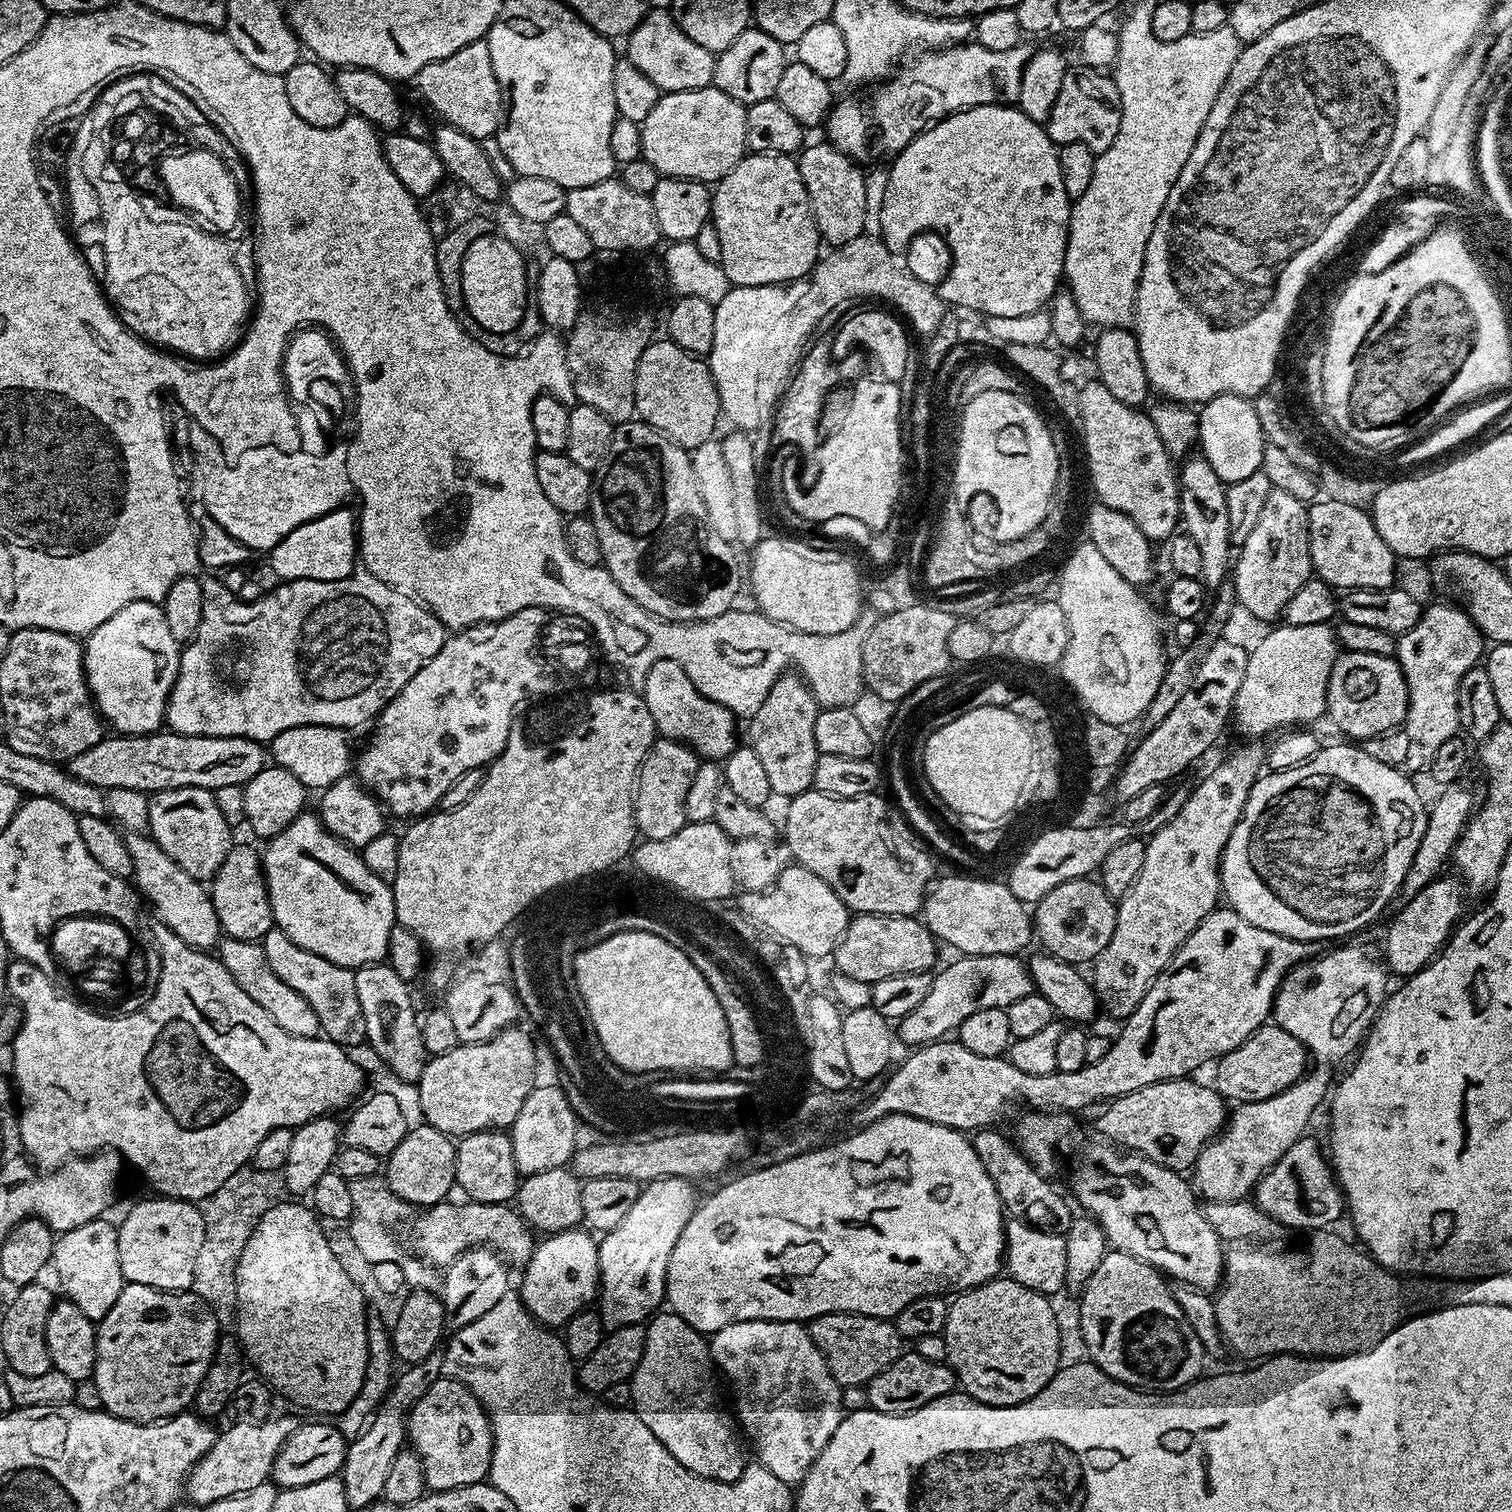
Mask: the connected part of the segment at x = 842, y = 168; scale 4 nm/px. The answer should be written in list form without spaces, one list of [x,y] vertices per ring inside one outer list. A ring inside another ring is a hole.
[[[809,143],[799,153],[798,163],[802,182],[806,186],[808,201],[812,207],[812,217],[825,245],[839,246],[854,242],[854,238],[865,235],[866,218],[866,175],[865,169],[851,156],[842,154],[833,144]]]

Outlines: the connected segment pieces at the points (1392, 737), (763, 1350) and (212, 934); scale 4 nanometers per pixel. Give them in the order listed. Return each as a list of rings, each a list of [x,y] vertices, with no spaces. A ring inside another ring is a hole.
[[[1440,602],[1444,604],[1432,604],[1423,609],[1420,621],[1415,629],[1416,645],[1412,644],[1411,635],[1401,635],[1398,640],[1399,651],[1394,659],[1400,663],[1402,674],[1408,683],[1408,716],[1399,728],[1382,736],[1371,736],[1363,741],[1362,747],[1370,758],[1378,758],[1378,762],[1386,762],[1386,766],[1397,768],[1399,772],[1413,774],[1429,767],[1438,751],[1438,746],[1446,742],[1446,738],[1457,735],[1460,727],[1458,718],[1458,682],[1462,682],[1462,674],[1466,670],[1477,667],[1481,663],[1486,652],[1486,640],[1481,636],[1476,624],[1463,607],[1456,602]]]
[[[794,1320],[734,1322],[711,1333],[710,1351],[713,1365],[718,1369],[722,1380],[724,1375],[724,1380],[732,1391],[739,1427],[746,1436],[748,1431],[749,1441],[752,1439],[756,1443],[755,1459],[766,1470],[770,1470],[774,1478],[782,1478],[782,1482],[790,1486],[799,1485],[808,1472],[808,1467],[815,1462],[818,1454],[822,1454],[826,1442],[830,1442],[834,1430],[838,1430],[846,1415],[845,1393],[834,1374],[830,1374],[830,1366],[826,1366],[826,1358],[822,1358],[818,1346],[814,1346],[807,1327]]]
[[[130,832],[124,836],[126,850],[130,850],[130,858],[134,858],[135,887],[145,901],[152,903],[158,919],[164,923],[167,931],[173,932],[182,942],[192,948],[212,950],[222,939],[222,929],[218,922],[218,914],[212,905],[209,889],[201,881],[195,880],[174,858],[170,858],[158,847],[151,835],[142,832]]]

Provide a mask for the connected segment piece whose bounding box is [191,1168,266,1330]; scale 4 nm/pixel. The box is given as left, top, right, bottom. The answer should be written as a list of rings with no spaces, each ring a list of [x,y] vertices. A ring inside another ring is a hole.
[[[243,1168],[235,1172],[204,1201],[200,1209],[203,1214],[204,1238],[198,1262],[194,1266],[194,1282],[191,1291],[202,1297],[212,1308],[221,1329],[230,1330],[235,1327],[237,1318],[237,1282],[236,1268],[245,1244],[252,1236],[254,1225],[254,1194],[262,1194],[262,1186],[266,1184],[266,1176],[253,1168]],[[240,1190],[254,1190],[248,1194],[240,1194]]]

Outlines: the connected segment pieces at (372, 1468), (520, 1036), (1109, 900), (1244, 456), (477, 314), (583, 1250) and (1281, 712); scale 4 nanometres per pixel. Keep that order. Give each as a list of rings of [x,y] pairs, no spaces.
[[[441,1349],[432,1351],[420,1363],[407,1365],[404,1372],[395,1377],[390,1393],[362,1433],[349,1443],[345,1451],[344,1466],[338,1473],[338,1478],[344,1484],[344,1497],[349,1509],[371,1509],[383,1497],[386,1474],[390,1474],[390,1466],[407,1439],[407,1411],[429,1392],[434,1382],[442,1378],[443,1369],[444,1354]]]
[[[509,1026],[496,1035],[492,1040],[487,1040],[481,1044],[462,1044],[457,1048],[450,1050],[441,1056],[433,1056],[427,1061],[422,1070],[418,1081],[420,1087],[420,1112],[423,1119],[432,1128],[437,1128],[440,1132],[445,1132],[446,1135],[453,1138],[463,1138],[474,1134],[475,1132],[486,1132],[489,1130],[508,1130],[511,1129],[514,1118],[518,1118],[518,1110],[522,1110],[522,1102],[526,1102],[526,1098],[532,1093],[532,1089],[537,1087],[538,1079],[536,1080],[536,1044],[532,1041],[532,1036],[528,1032],[523,1032],[520,1026]]]
[[[1081,878],[1079,880],[1067,880],[1058,886],[1054,886],[1054,890],[1050,890],[1050,894],[1046,894],[1038,901],[1034,908],[1034,932],[1044,943],[1043,951],[1049,956],[1056,956],[1060,960],[1064,960],[1067,964],[1084,966],[1084,963],[1095,961],[1097,956],[1102,954],[1102,950],[1106,950],[1106,946],[1110,942],[1110,938],[1114,934],[1114,926],[1116,925],[1116,905],[1117,901],[1108,895],[1108,891],[1092,878]]]
[[[1216,396],[1199,409],[1198,448],[1224,485],[1242,482],[1260,471],[1266,433],[1256,413],[1257,405],[1247,396]]]
[[[498,234],[469,239],[462,258],[462,294],[474,320],[486,330],[513,332],[530,304],[530,277],[526,257]]]
[[[579,1227],[567,1232],[554,1232],[532,1249],[532,1257],[523,1265],[524,1277],[520,1280],[518,1295],[528,1307],[528,1312],[545,1326],[560,1326],[573,1314],[581,1311],[588,1299],[598,1292],[600,1279],[600,1250],[595,1239],[580,1232]]]
[[[1281,623],[1256,645],[1251,645],[1246,674],[1234,698],[1234,728],[1244,738],[1260,738],[1267,732],[1289,726],[1308,726],[1311,720],[1325,715],[1328,707],[1330,670],[1338,655],[1336,633],[1331,623],[1318,626],[1294,626]]]

